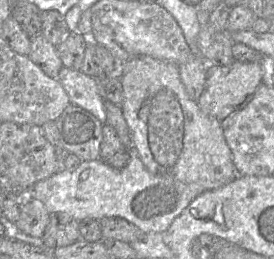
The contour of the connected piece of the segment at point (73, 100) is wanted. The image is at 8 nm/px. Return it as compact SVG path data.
M63 66L58 80L66 91L71 104L87 110L103 125L106 124L106 100L96 78L84 74L81 70Z

